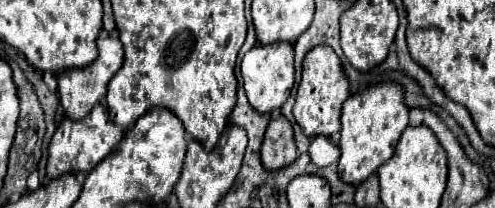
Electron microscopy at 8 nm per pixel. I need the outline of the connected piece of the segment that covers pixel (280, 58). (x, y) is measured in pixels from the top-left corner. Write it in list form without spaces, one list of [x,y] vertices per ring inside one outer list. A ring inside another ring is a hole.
[[[286,41],[274,45],[256,45],[244,55],[240,71],[248,101],[258,113],[270,113],[274,109],[280,109],[294,87],[294,49]]]

